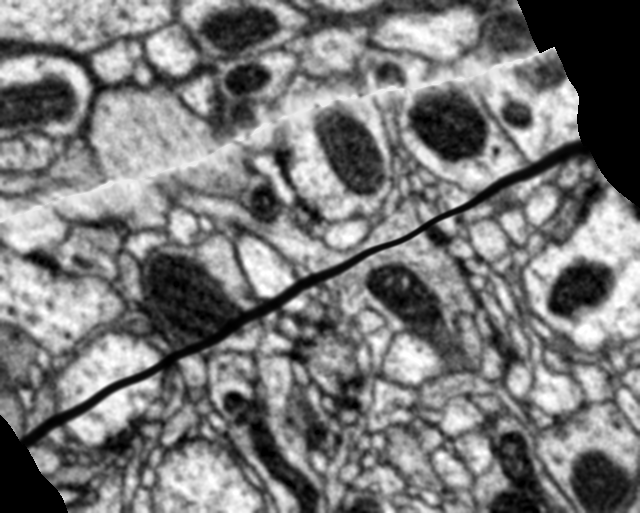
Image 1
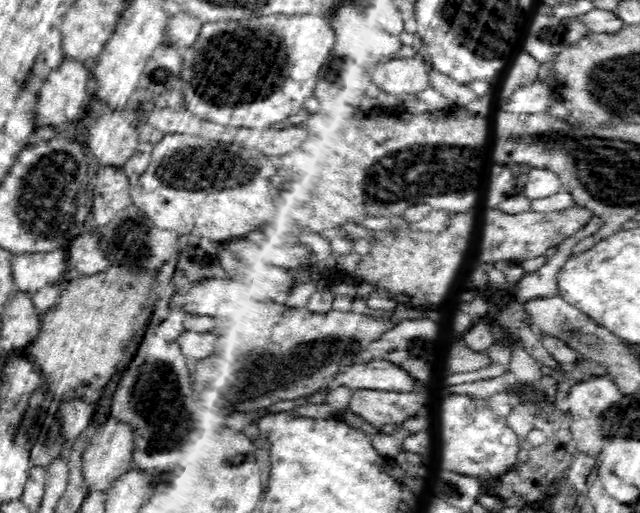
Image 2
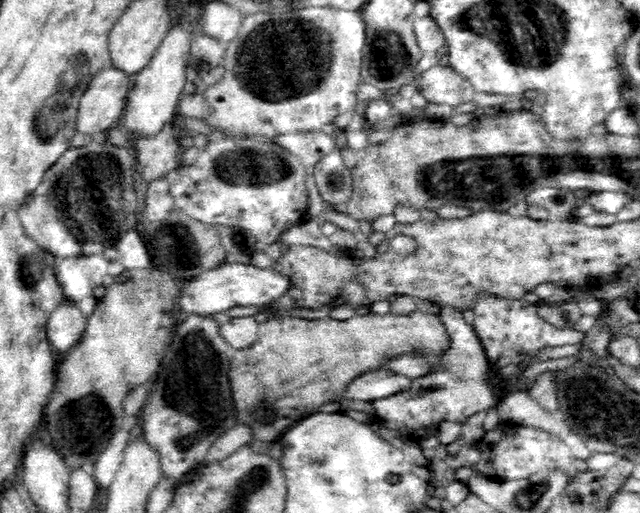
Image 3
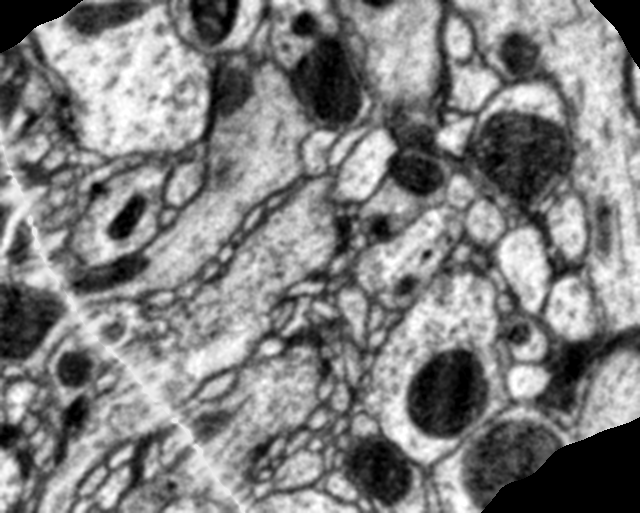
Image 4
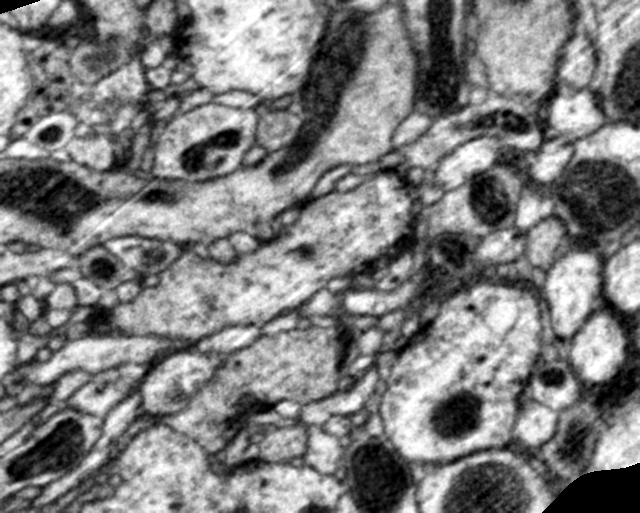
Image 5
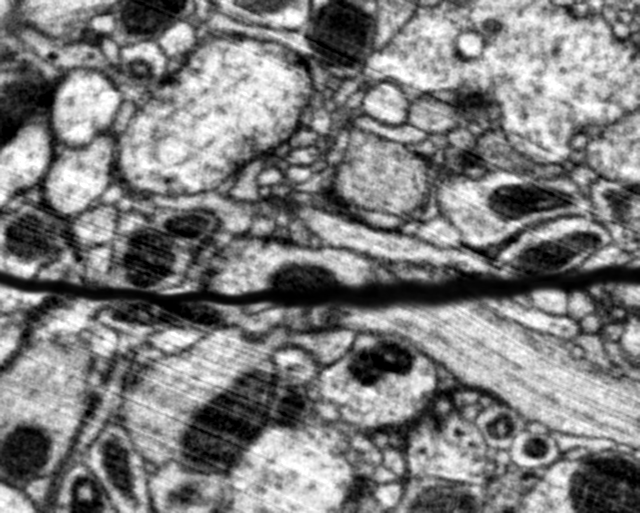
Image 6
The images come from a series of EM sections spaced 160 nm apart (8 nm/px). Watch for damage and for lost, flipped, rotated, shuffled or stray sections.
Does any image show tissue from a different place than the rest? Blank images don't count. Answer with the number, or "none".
none

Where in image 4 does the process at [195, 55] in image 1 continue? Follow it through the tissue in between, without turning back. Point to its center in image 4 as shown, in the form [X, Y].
[475, 82]

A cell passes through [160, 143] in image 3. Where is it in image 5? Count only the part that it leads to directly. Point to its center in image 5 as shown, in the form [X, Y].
[541, 239]

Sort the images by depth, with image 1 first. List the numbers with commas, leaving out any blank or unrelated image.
1, 2, 3, 4, 5, 6

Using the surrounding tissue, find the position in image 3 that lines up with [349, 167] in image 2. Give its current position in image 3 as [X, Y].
[385, 174]

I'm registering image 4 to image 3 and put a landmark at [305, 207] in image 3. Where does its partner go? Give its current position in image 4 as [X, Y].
[339, 291]

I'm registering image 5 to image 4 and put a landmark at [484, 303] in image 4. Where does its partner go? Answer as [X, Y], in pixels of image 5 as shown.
[516, 340]

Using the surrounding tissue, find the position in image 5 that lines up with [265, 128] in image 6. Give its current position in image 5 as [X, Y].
[423, 367]

